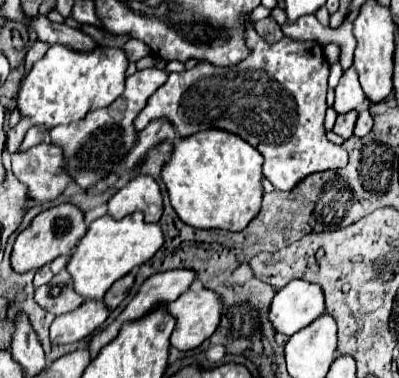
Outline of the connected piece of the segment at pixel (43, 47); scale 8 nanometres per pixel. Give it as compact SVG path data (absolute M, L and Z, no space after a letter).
M36 40L36 42L34 42L34 46L30 48L28 56L26 56L26 70L28 70L28 68L32 68L32 64L34 64L36 60L40 60L40 58L46 54L46 50L48 50L48 44L44 44L44 42Z

